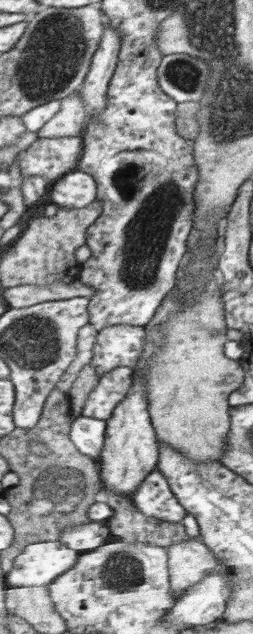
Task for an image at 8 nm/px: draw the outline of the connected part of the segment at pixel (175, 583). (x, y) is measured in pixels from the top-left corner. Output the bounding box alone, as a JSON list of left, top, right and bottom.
[166,539,232,603]

